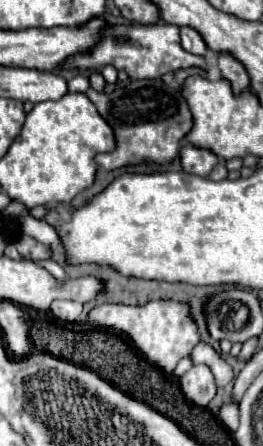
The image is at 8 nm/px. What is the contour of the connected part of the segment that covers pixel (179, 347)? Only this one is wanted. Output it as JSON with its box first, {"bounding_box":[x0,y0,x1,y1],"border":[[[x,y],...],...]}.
{"bounding_box":[88,299,202,375],"border":[[[172,299],[148,301],[144,305],[124,305],[124,303],[102,303],[90,309],[88,323],[96,325],[112,325],[130,335],[132,343],[142,351],[146,361],[160,367],[166,375],[170,375],[176,363],[182,357],[188,357],[192,349],[202,341],[198,333],[196,319],[190,315],[188,303],[176,303]]]}

